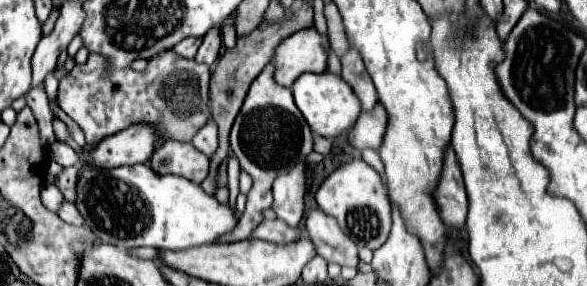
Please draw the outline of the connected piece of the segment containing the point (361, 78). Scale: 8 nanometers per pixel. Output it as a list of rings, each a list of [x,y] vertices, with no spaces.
[[[350,47],[344,55],[342,55],[342,79],[354,89],[354,93],[358,95],[358,99],[362,101],[362,109],[370,111],[370,107],[374,107],[378,103],[376,97],[376,89],[374,83],[364,67],[364,61],[360,57],[360,53]]]

